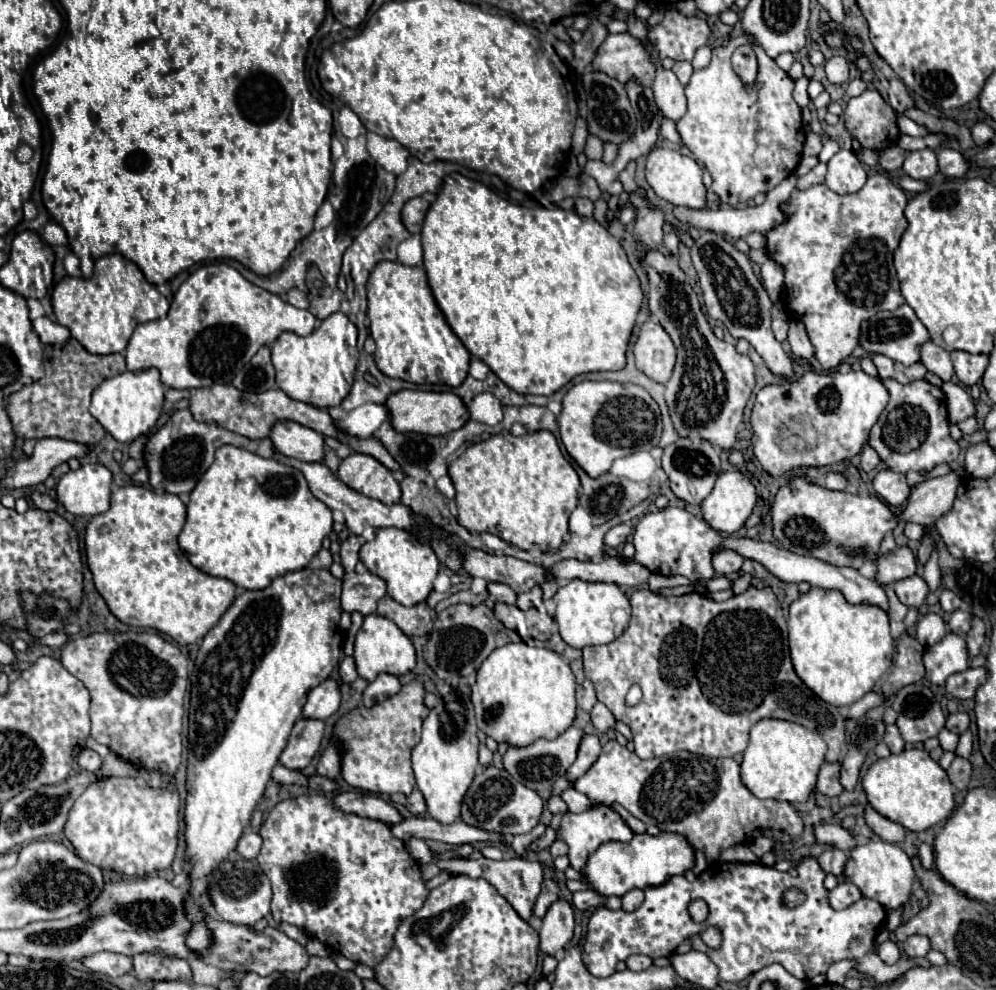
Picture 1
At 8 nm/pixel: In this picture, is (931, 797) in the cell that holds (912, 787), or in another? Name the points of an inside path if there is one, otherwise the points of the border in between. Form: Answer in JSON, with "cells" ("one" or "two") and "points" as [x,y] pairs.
{"cells":"one","points":[[921,795]]}

